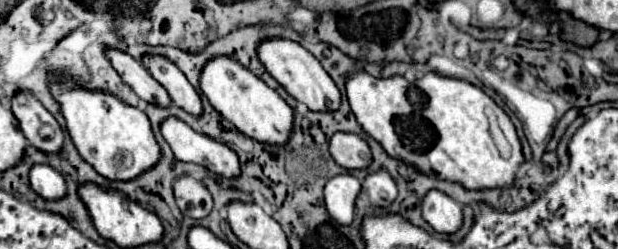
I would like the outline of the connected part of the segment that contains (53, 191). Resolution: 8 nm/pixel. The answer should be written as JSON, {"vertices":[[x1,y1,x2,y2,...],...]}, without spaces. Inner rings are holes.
{"vertices":[[36,164,30,170,30,186,44,200,60,200,66,196,66,182,62,174,46,164]]}

